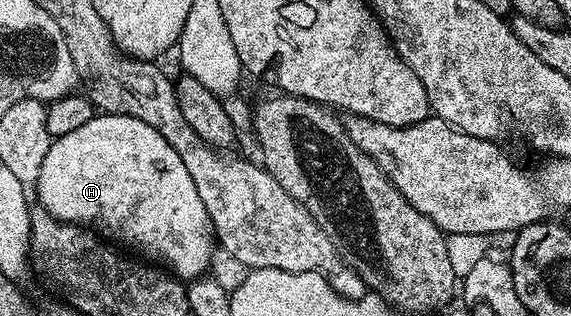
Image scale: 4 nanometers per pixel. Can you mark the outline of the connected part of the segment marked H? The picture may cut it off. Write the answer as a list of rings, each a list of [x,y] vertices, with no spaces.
[[[93,114],[86,126],[55,137],[42,162],[36,190],[39,205],[56,220],[89,226],[113,241],[129,244],[144,252],[145,259],[167,265],[181,281],[191,282],[209,271],[214,233],[198,190],[194,190],[194,182],[190,174],[186,174],[178,150],[174,150],[154,126],[146,126],[146,122],[138,122],[138,118]]]

